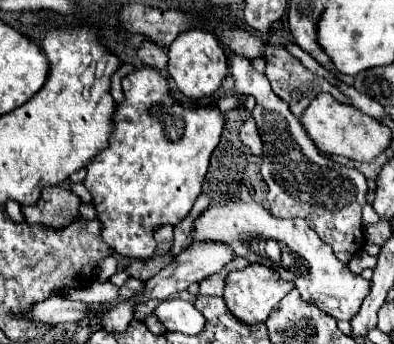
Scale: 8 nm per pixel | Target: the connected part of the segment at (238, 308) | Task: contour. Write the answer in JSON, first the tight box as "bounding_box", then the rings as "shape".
{"bounding_box":[225,265,293,325],"shape":[[[249,265],[241,271],[231,271],[225,279],[225,305],[227,309],[243,323],[247,325],[257,325],[257,323],[265,323],[269,313],[273,311],[273,307],[293,289],[293,281],[283,281],[277,271],[265,267],[265,265]]]}

